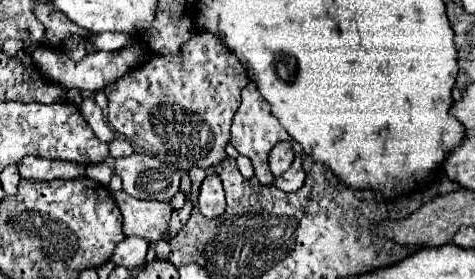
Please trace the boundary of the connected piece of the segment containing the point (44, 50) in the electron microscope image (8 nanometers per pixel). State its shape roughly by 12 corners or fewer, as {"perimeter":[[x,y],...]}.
{"perimeter":[[138,42],[118,52],[92,52],[72,62],[38,46],[38,70],[64,90],[98,92],[146,54]]}

